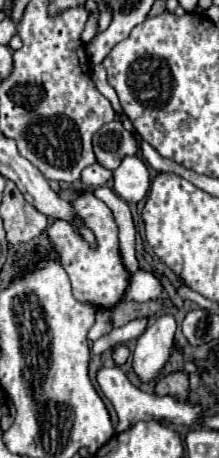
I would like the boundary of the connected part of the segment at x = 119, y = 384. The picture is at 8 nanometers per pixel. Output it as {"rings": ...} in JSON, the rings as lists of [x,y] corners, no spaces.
{"rings":[[[113,366],[113,368],[101,368],[97,372],[97,382],[99,388],[103,390],[103,394],[111,400],[111,404],[117,410],[119,416],[119,424],[115,426],[115,434],[125,432],[127,428],[131,428],[137,422],[147,422],[147,420],[157,420],[157,422],[165,422],[165,424],[173,424],[173,426],[181,426],[181,424],[195,424],[195,422],[203,422],[203,410],[201,406],[195,406],[191,402],[179,402],[173,396],[155,396],[155,394],[145,394],[139,388],[135,388],[127,376],[123,374],[121,368]]]}

